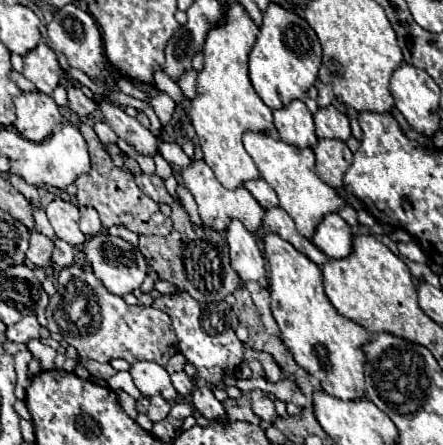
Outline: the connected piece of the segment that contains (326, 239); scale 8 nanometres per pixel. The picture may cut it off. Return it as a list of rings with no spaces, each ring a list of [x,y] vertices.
[[[337,213],[319,223],[311,241],[331,259],[345,259],[353,251],[353,231]]]

